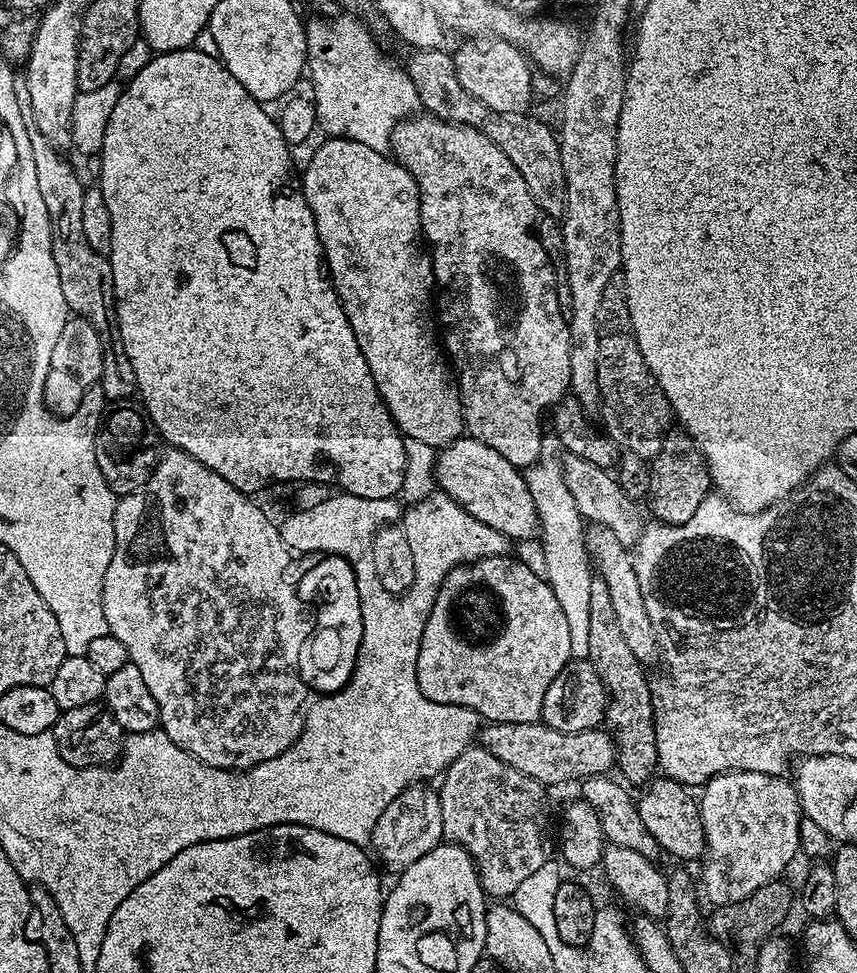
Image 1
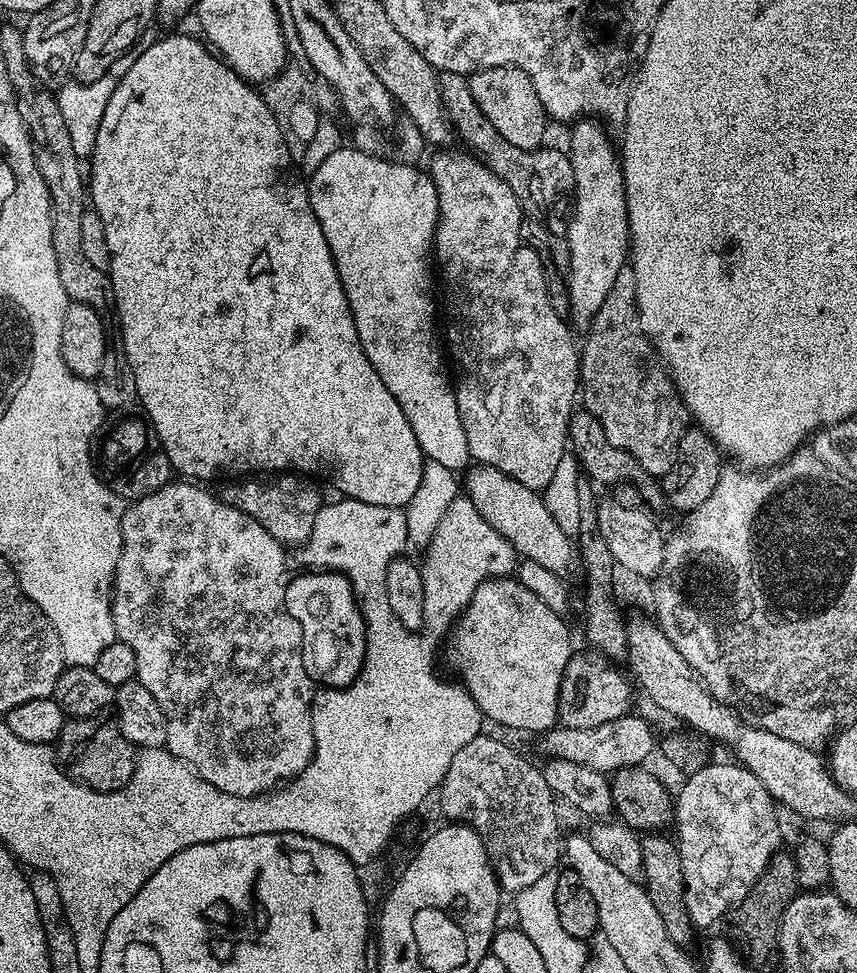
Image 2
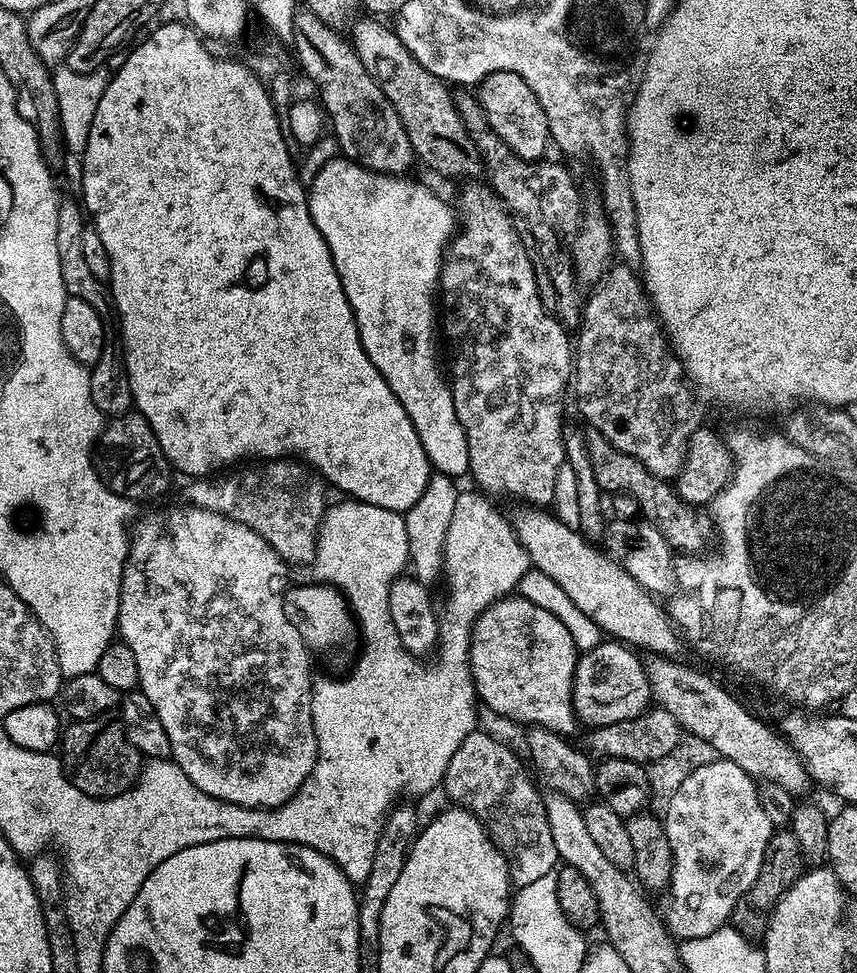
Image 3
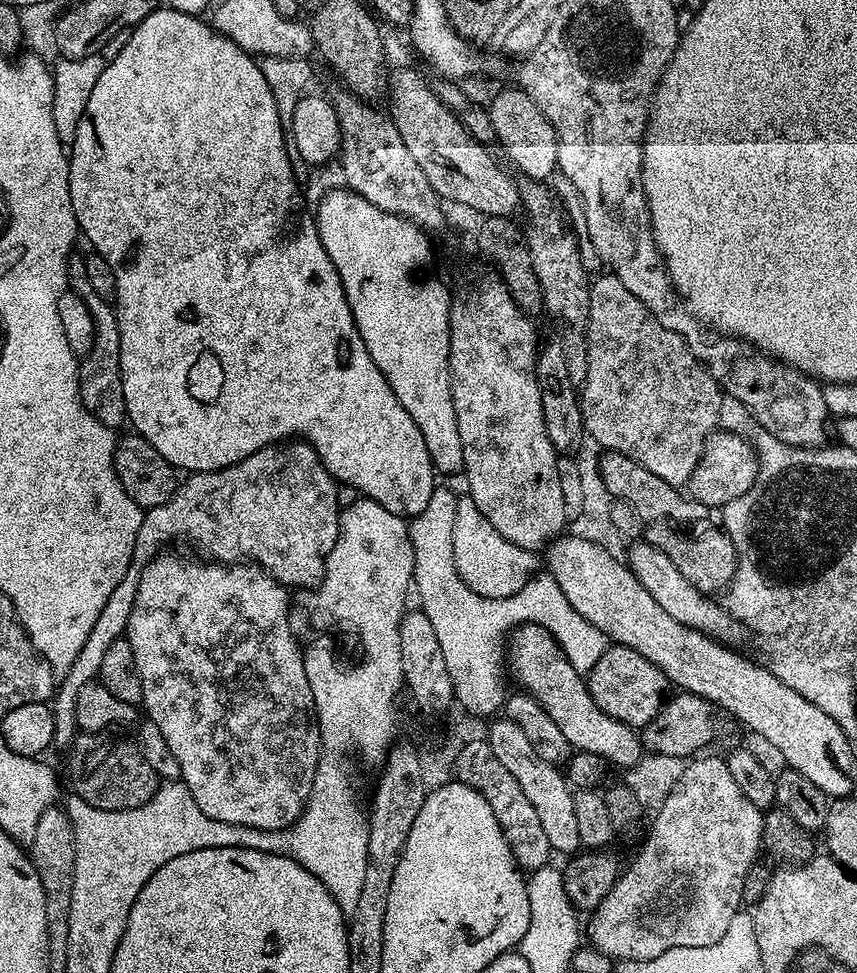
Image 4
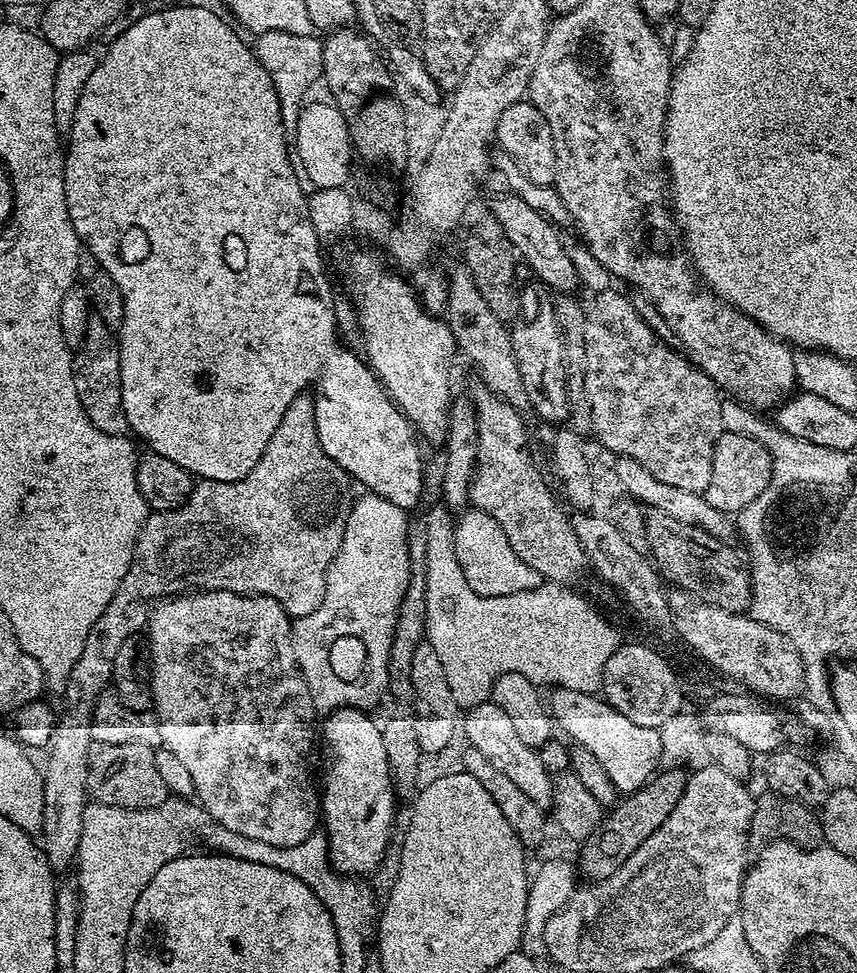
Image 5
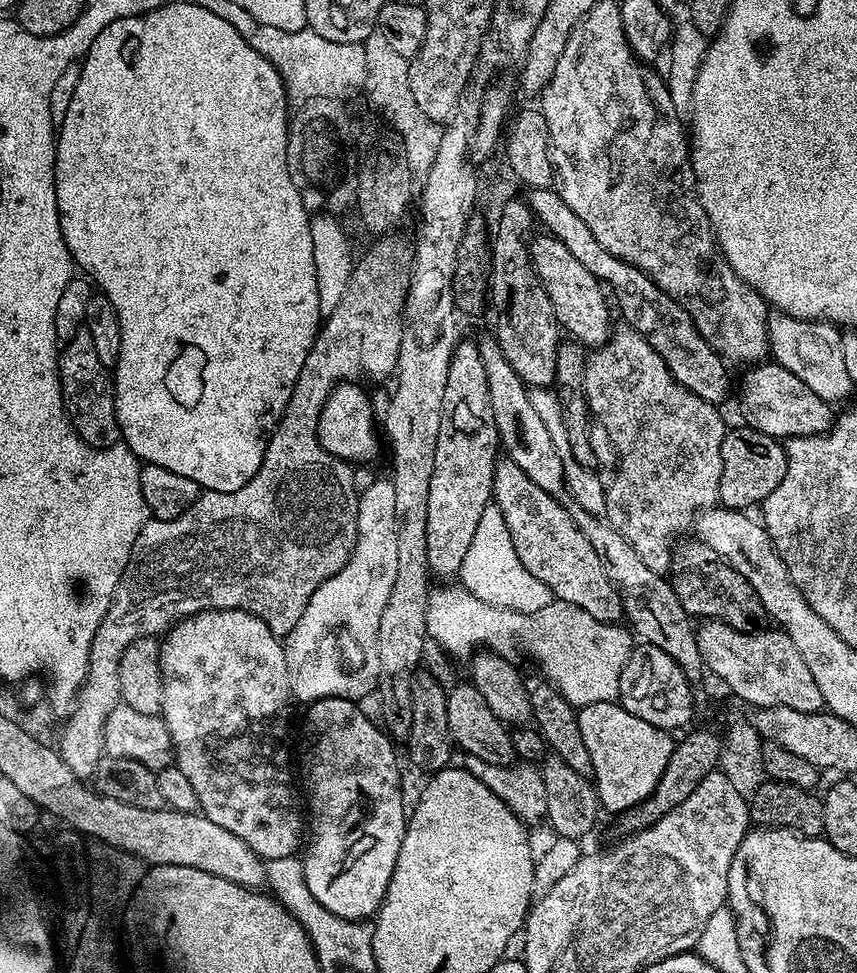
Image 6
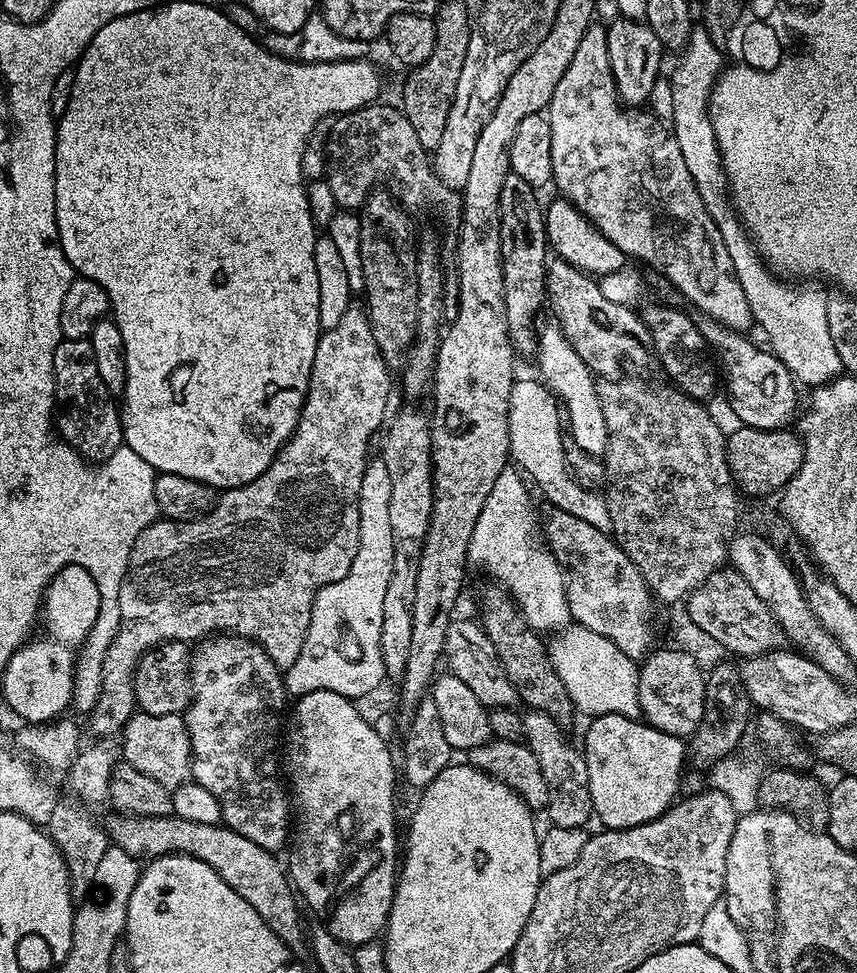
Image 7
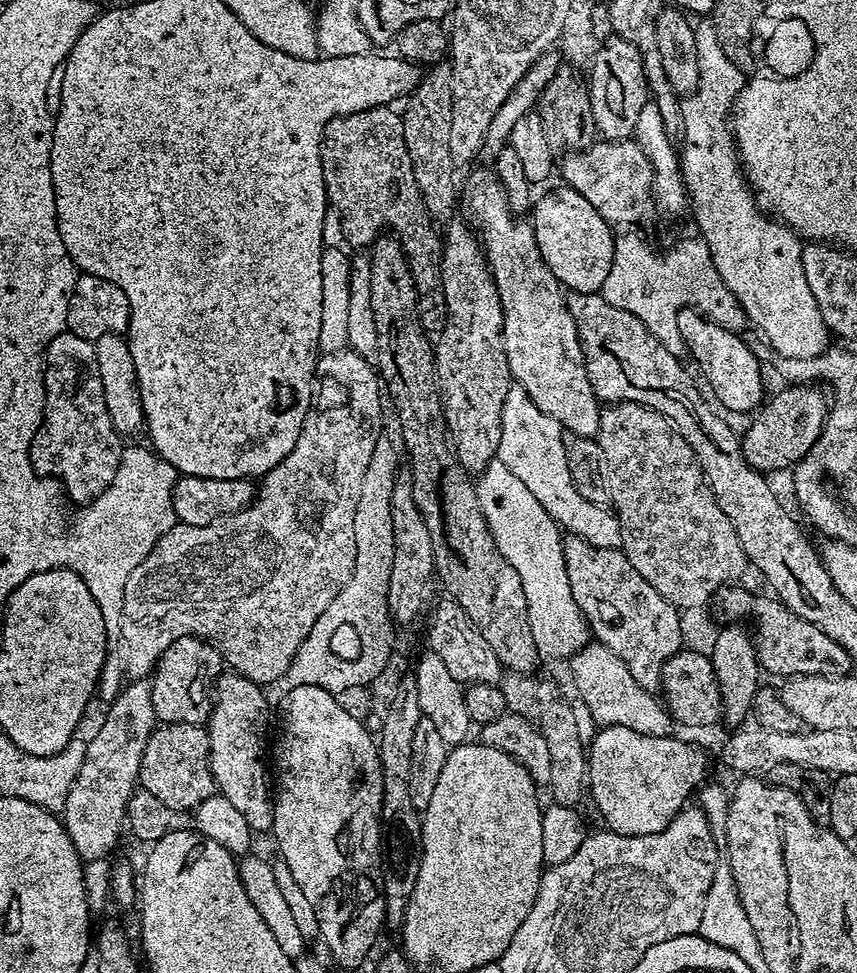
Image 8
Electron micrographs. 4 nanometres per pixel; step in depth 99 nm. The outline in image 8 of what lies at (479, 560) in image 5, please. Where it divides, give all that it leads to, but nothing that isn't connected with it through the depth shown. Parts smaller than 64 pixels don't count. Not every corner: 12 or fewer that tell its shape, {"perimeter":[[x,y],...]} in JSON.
{"perimeter":[[519,471],[475,481],[488,533],[522,578],[541,657],[590,643],[562,529]]}

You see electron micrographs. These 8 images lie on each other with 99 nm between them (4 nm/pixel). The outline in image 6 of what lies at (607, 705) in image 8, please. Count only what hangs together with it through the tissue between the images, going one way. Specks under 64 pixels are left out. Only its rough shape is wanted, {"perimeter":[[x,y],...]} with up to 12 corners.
{"perimeter":[[433,587],[428,636],[467,661],[517,644],[579,710],[619,697],[633,633]]}

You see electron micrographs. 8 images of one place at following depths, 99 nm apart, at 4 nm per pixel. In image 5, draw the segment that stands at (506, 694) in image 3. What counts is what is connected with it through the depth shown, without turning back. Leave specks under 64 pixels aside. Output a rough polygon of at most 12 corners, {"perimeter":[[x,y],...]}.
{"perimeter":[[559,686],[550,715],[617,793],[656,775],[666,741],[607,700]]}

